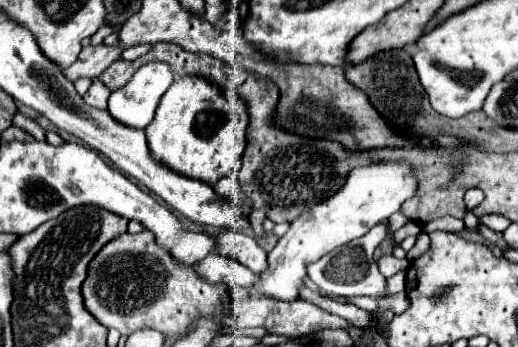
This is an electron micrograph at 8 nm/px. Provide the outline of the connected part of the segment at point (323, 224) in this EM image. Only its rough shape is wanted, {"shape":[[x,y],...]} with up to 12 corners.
{"shape":[[405,162],[349,172],[293,220],[253,290],[295,302],[307,266],[413,196]]}

